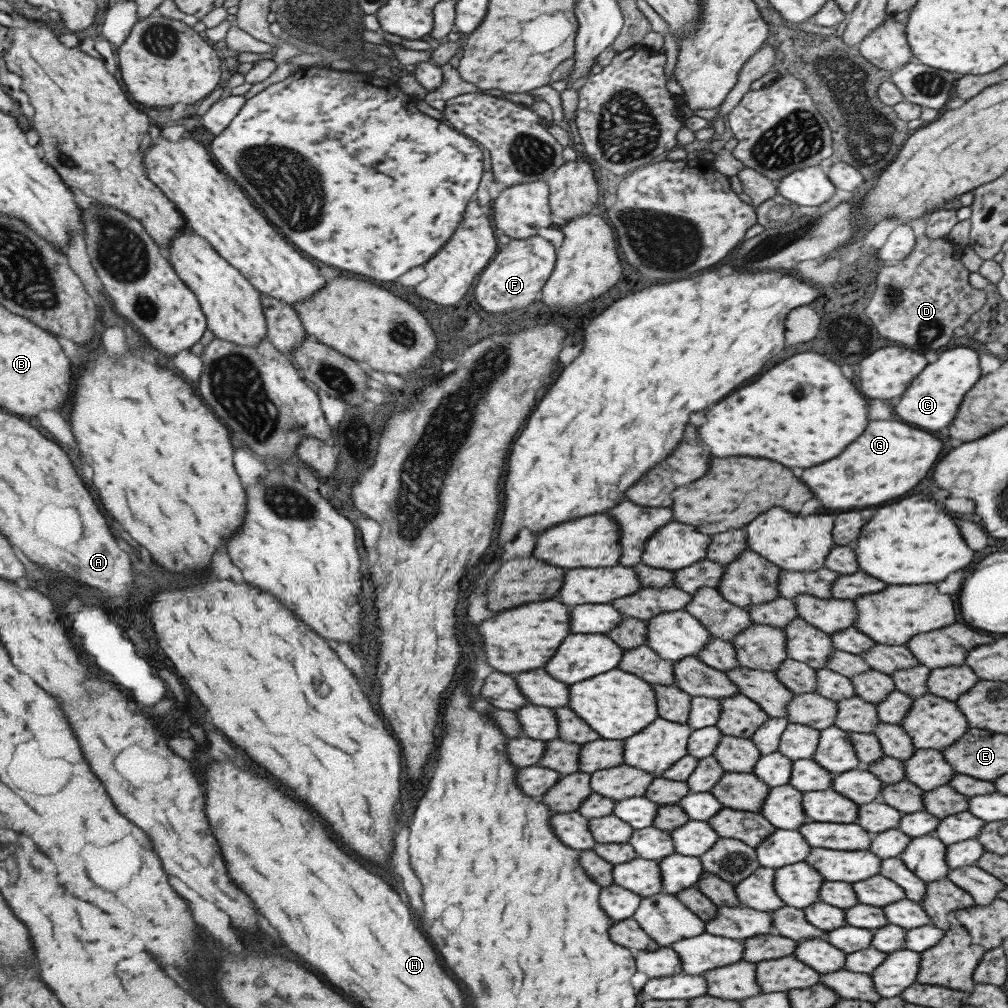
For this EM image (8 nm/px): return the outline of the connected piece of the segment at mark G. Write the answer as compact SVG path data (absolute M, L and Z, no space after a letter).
M869 420L865 430L829 462L815 464L801 472L801 482L825 508L849 510L875 506L911 490L933 466L941 442L921 430L895 420Z

